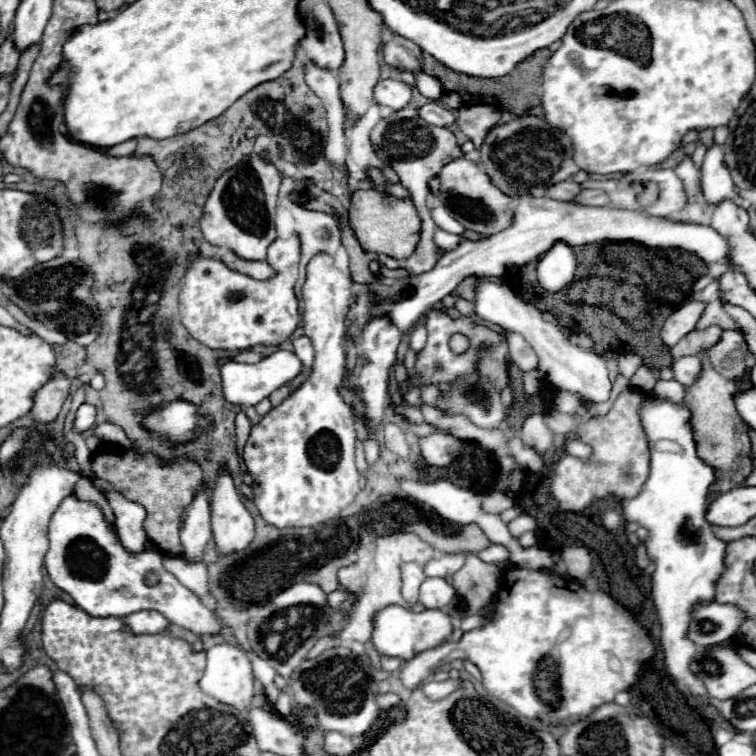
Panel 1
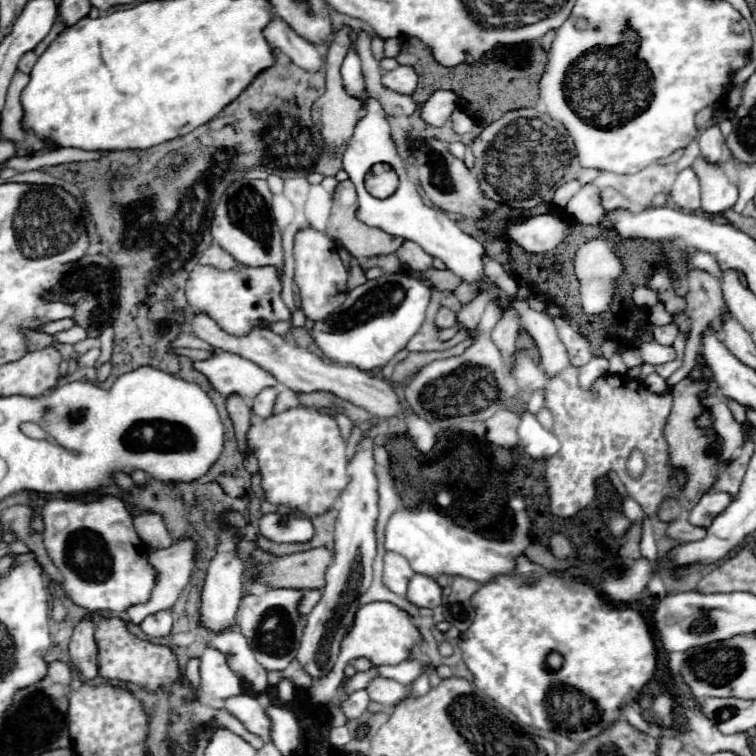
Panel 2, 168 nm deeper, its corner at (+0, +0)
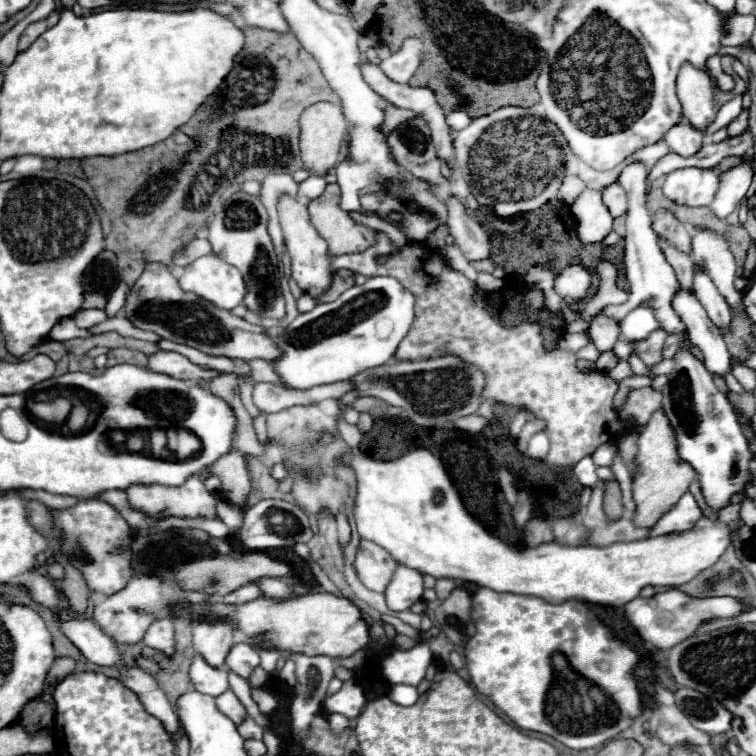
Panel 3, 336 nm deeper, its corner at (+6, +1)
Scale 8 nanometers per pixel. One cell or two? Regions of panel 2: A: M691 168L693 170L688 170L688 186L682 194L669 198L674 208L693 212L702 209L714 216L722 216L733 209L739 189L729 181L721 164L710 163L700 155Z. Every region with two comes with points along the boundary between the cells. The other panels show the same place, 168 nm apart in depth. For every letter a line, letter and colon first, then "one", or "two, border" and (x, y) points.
A: two, border (693, 169), (700, 186), (701, 208)

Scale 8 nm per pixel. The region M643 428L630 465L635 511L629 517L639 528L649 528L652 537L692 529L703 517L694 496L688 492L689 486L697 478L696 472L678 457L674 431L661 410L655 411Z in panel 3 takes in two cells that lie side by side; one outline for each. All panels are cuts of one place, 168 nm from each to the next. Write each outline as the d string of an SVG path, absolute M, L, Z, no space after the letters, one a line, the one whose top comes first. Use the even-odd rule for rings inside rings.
M661 410L655 411L644 430L639 433L637 451L631 468L632 500L635 511L629 517L639 528L650 528L688 492L689 486L697 478L692 466L680 460L676 451L675 434L668 417Z
M690 492L684 493L680 500L664 513L652 527L649 528L650 535L657 537L668 533L679 533L692 529L697 521L702 518L702 513Z

